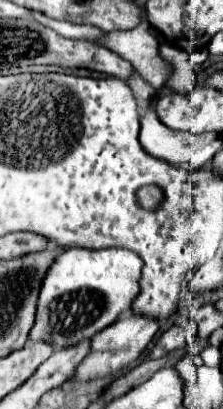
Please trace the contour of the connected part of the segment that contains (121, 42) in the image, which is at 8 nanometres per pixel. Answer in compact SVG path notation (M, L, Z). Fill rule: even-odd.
M146 20L137 29L129 31L125 39L97 39L105 47L117 51L123 59L129 59L133 67L139 71L143 81L147 81L153 89L161 89L173 73L173 67L161 57L159 43L149 35L150 23Z

